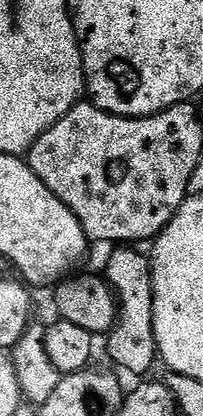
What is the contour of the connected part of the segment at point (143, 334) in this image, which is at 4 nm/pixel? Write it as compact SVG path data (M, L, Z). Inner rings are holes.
M120 247L116 254L108 261L108 273L106 280L110 284L112 291L119 302L119 320L113 326L111 332L107 334L108 357L117 365L117 370L125 369L128 373L144 373L154 361L154 349L151 344L140 346L140 341L151 342L152 324L154 323L154 283L152 282L152 263L147 256L139 253L136 247Z

